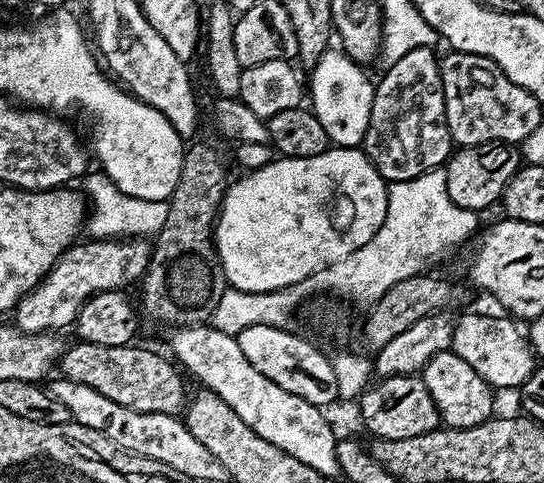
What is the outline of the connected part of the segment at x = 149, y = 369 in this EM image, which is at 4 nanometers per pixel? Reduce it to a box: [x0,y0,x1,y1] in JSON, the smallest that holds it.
[61,340,188,415]

